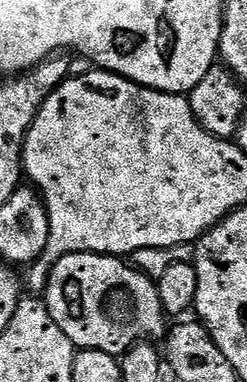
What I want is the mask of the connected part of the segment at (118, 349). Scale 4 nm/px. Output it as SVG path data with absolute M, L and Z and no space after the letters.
M69 252L61 255L60 260L52 268L52 273L48 276L48 296L46 295L46 303L50 310L50 318L54 318L54 322L62 330L62 334L66 334L66 338L70 338L70 342L76 345L77 349L83 350L86 348L93 348L94 350L102 350L106 354L115 356L117 358L130 351L135 344L147 341L149 338L156 338L152 336L163 337L166 332L166 324L164 328L164 320L166 321L166 313L162 302L158 298L158 290L156 289L156 280L151 276L144 275L139 268L133 266L131 263L125 262L118 256L103 256L100 252Z

